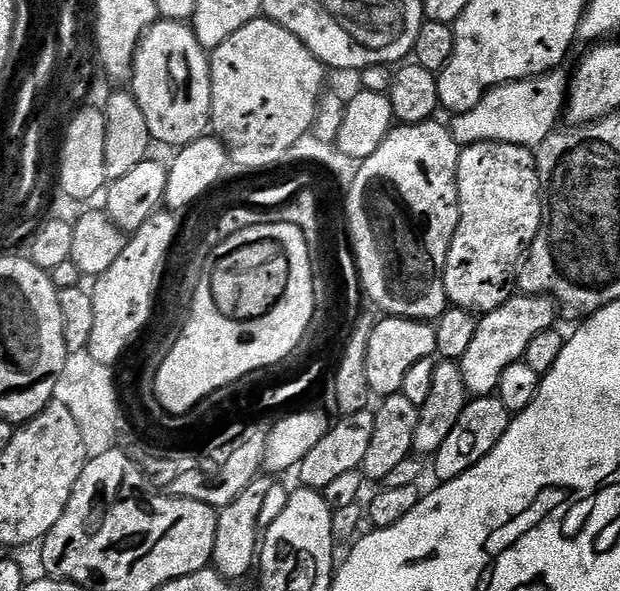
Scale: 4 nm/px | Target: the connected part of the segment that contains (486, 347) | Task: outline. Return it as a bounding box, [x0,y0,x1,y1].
[457,294,557,398]

